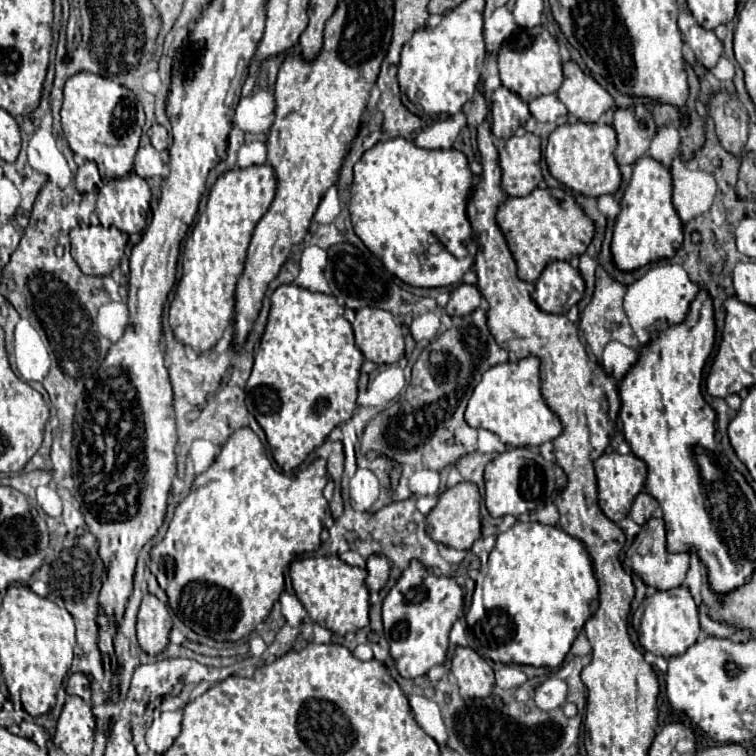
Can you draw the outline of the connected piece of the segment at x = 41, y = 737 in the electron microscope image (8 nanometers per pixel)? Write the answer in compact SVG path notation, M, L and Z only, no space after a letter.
M29 722L21 723L21 736L33 740L39 747L45 747L49 740L49 735L43 727Z

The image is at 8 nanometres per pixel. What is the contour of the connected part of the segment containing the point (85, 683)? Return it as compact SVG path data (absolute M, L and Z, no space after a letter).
M71 674L67 680L67 694L69 696L79 696L83 698L83 702L87 702L91 706L91 688L89 688L89 680L83 674Z

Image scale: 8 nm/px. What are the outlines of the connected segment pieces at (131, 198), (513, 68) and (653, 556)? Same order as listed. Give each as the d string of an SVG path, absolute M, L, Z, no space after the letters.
M131 172L125 178L117 178L101 186L95 214L103 226L115 226L127 234L133 234L145 228L149 202L149 184Z
M543 26L521 28L521 30L513 32L501 44L497 62L499 62L501 84L505 88L509 88L511 92L517 92L521 96L521 100L525 100L525 102L531 102L543 94L557 92L557 88L563 82L563 70L561 70L563 62L561 62L561 54L559 54L559 44Z
M651 518L651 520L647 520L647 524L641 526L641 532L635 536L627 562L629 562L631 570L643 578L645 584L655 586L657 590L671 590L671 588L681 586L685 580L685 572L689 568L689 554L687 552L679 552L679 554L667 552L663 518Z

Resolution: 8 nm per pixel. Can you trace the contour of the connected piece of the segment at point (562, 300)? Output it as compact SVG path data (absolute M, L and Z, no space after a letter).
M551 262L535 282L533 300L543 312L565 314L583 298L585 282L569 262Z

